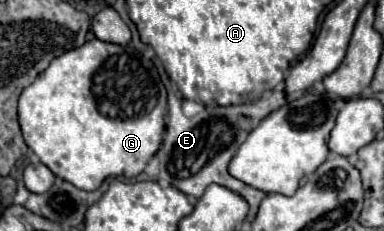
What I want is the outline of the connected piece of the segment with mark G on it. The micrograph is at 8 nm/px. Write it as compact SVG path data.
M100 39L86 41L82 47L62 53L18 99L18 119L26 145L56 177L84 191L98 189L106 177L130 179L140 175L162 145L164 115L166 89L152 61L138 55L132 47Z

